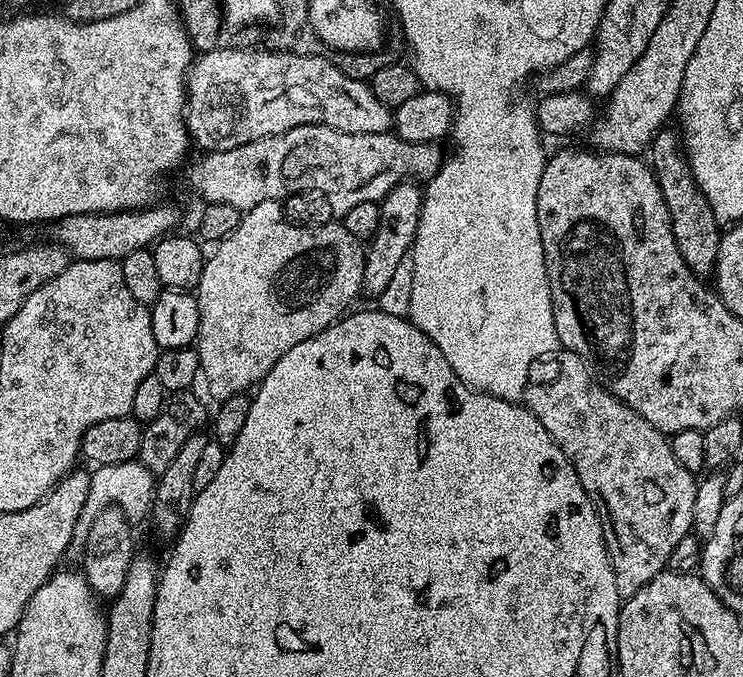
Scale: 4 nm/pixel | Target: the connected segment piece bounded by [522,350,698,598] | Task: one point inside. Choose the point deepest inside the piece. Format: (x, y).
(645, 498)

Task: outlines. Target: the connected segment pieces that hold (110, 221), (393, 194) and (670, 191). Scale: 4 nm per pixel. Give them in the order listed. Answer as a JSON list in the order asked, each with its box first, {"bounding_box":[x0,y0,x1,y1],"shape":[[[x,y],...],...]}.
[{"bounding_box":[55,203,180,261],"shape":[[[153,203],[131,212],[87,212],[62,218],[55,225],[55,243],[61,245],[69,257],[78,260],[122,261],[134,250],[151,249],[156,241],[169,235],[180,220],[180,212],[172,204]]]},{"bounding_box":[363,182,424,296],"shape":[[[405,182],[394,186],[379,201],[378,227],[367,243],[363,264],[363,286],[365,295],[378,296],[384,293],[393,282],[400,264],[407,259],[420,221],[420,207],[424,204],[422,188],[419,183]]]},{"bounding_box":[650,131,722,278],"shape":[[[668,131],[657,132],[652,140],[650,167],[656,173],[656,181],[668,207],[672,219],[674,242],[678,246],[678,254],[682,254],[682,262],[686,262],[686,266],[696,276],[708,278],[716,271],[722,224],[717,220],[714,210],[710,210],[710,202],[706,194],[702,194],[702,190],[696,184],[681,137],[675,131],[672,131],[673,133]]]}]

